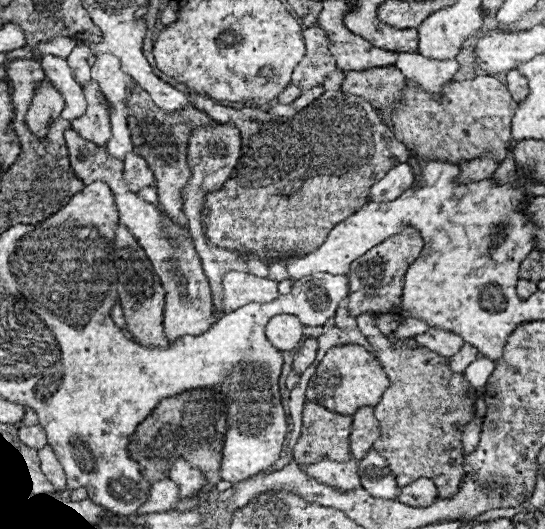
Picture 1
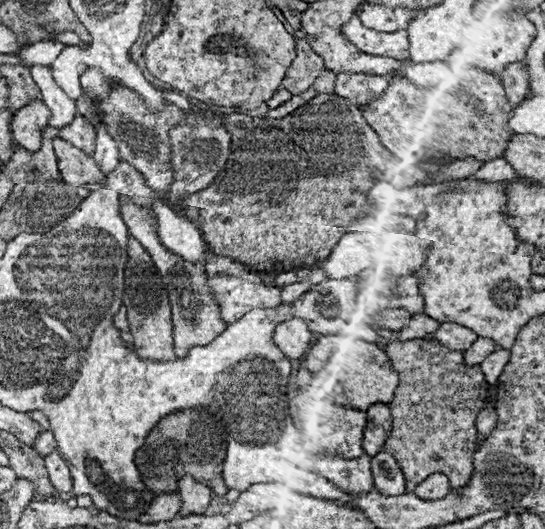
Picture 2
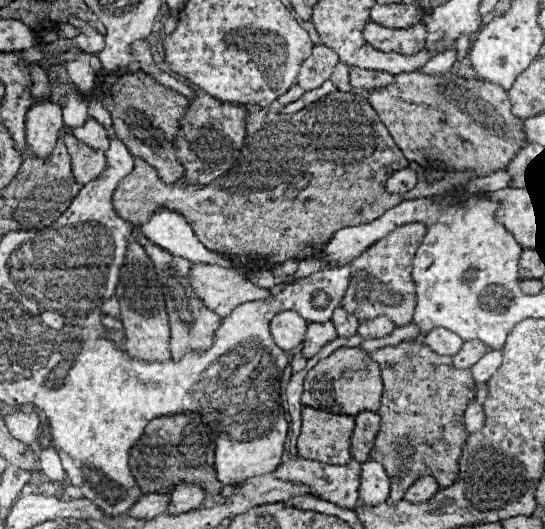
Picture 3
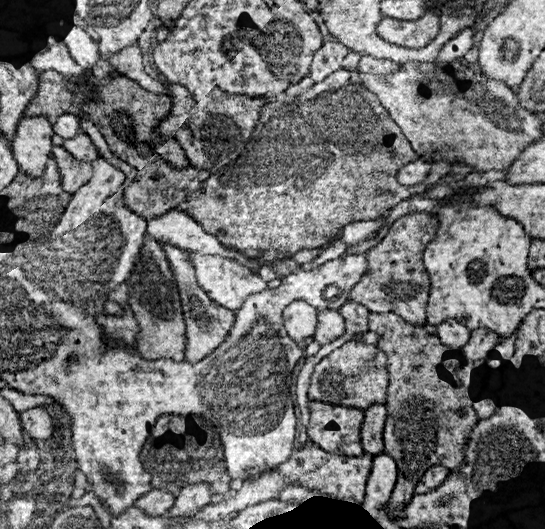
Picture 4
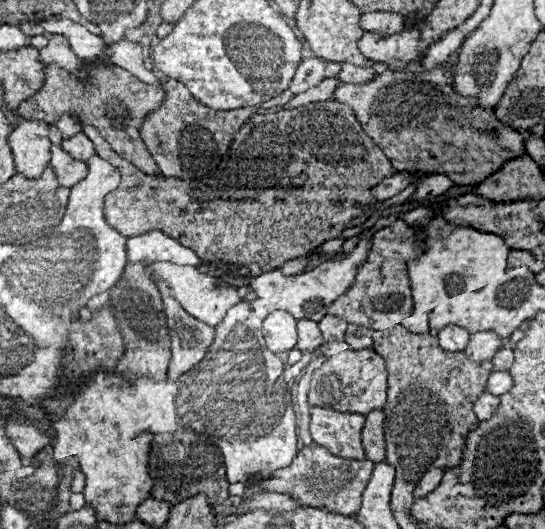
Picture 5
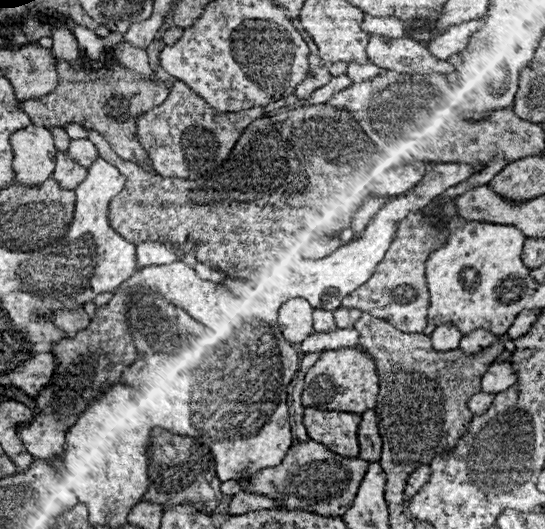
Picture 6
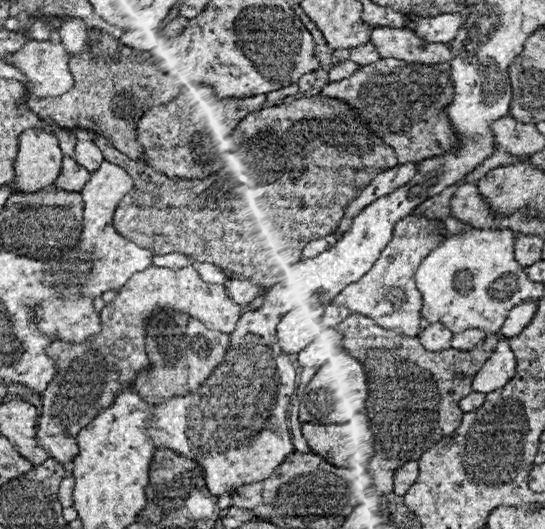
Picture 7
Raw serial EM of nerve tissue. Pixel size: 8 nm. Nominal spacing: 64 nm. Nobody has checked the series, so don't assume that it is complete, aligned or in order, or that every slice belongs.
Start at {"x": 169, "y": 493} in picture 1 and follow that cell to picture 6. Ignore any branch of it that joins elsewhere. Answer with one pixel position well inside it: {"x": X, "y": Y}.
{"x": 147, "y": 516}

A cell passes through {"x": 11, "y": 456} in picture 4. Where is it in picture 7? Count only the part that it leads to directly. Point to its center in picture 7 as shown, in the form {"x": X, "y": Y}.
{"x": 4, "y": 463}

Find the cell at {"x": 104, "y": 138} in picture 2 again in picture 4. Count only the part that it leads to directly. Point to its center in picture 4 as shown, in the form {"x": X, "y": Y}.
{"x": 30, "y": 318}

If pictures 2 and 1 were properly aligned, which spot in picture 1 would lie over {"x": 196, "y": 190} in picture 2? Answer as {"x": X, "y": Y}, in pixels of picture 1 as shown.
{"x": 209, "y": 185}

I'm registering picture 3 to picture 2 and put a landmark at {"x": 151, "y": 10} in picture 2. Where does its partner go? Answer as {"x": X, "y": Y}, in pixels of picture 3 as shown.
{"x": 164, "y": 5}

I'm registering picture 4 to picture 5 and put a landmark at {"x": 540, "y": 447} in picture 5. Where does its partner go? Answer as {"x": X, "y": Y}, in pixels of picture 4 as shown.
{"x": 539, "y": 442}

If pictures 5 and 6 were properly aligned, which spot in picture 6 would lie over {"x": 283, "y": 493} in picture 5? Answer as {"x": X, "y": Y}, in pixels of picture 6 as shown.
{"x": 277, "y": 491}

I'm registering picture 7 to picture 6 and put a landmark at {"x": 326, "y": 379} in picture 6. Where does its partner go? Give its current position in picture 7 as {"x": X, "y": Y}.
{"x": 326, "y": 391}

